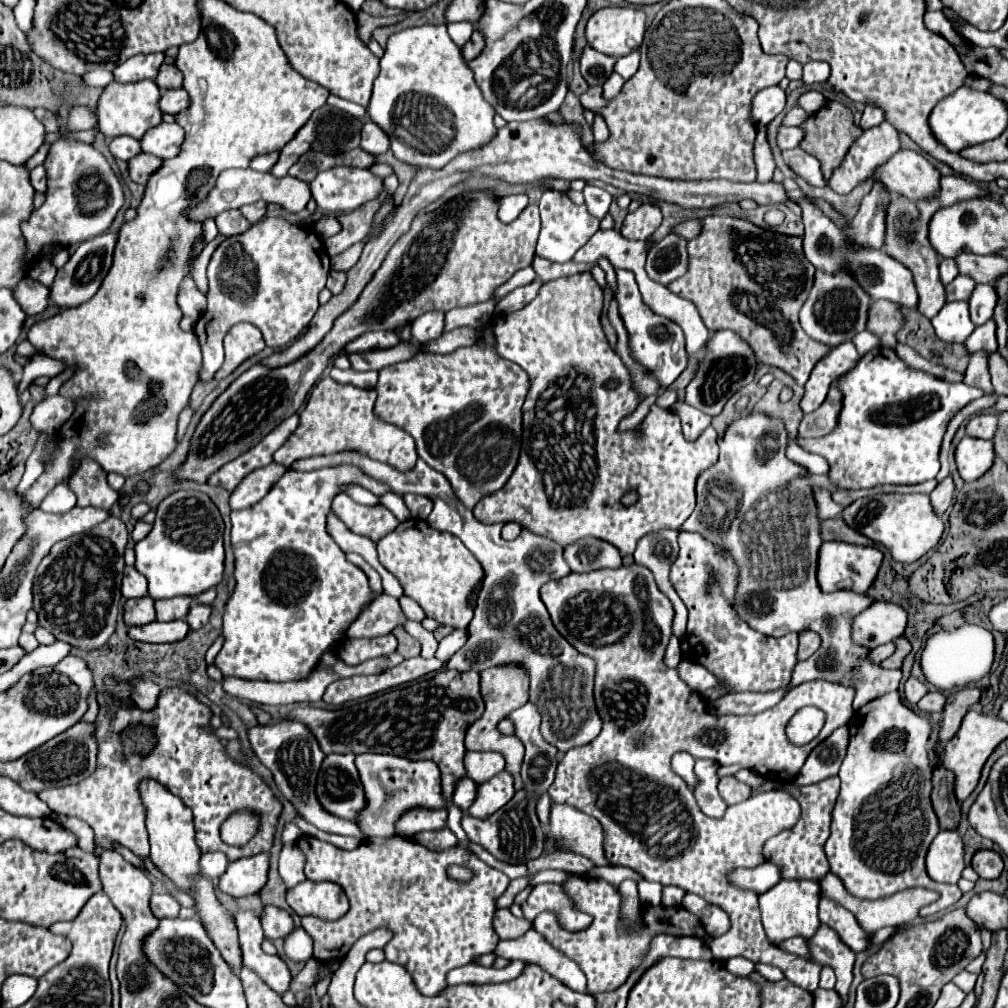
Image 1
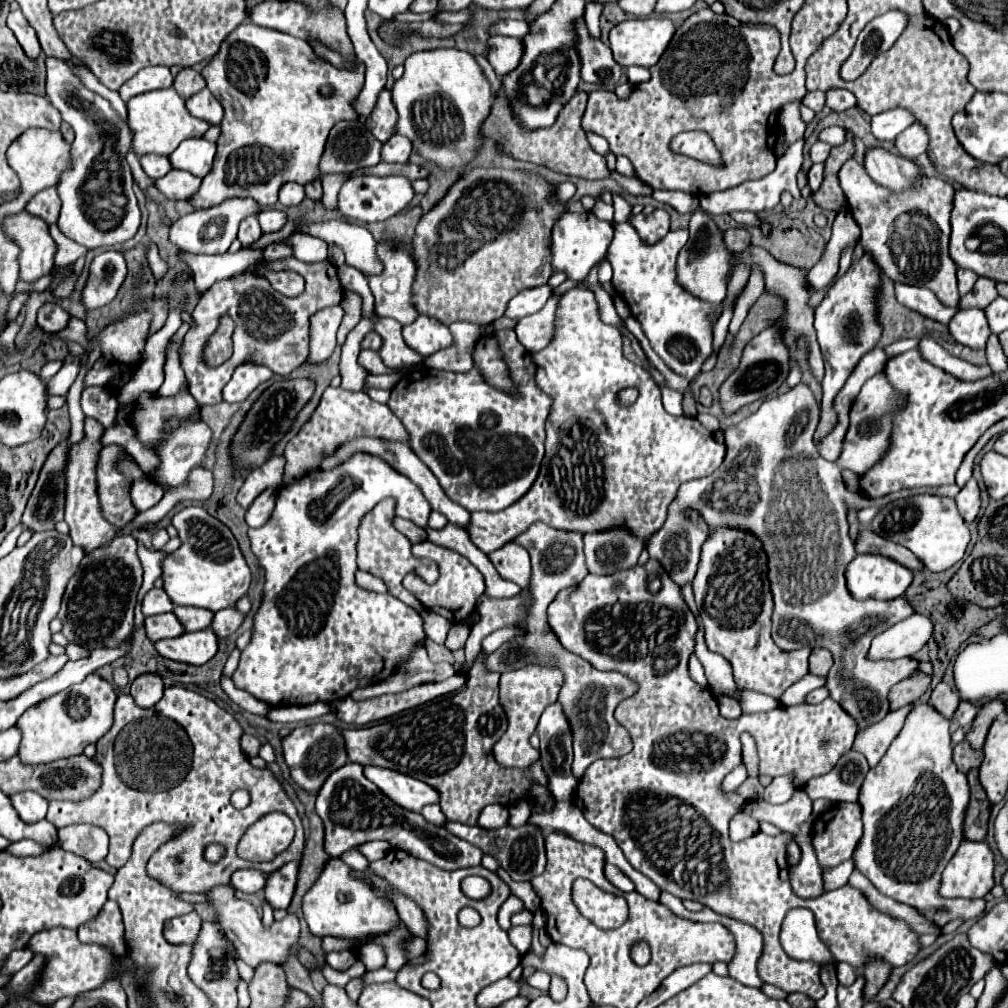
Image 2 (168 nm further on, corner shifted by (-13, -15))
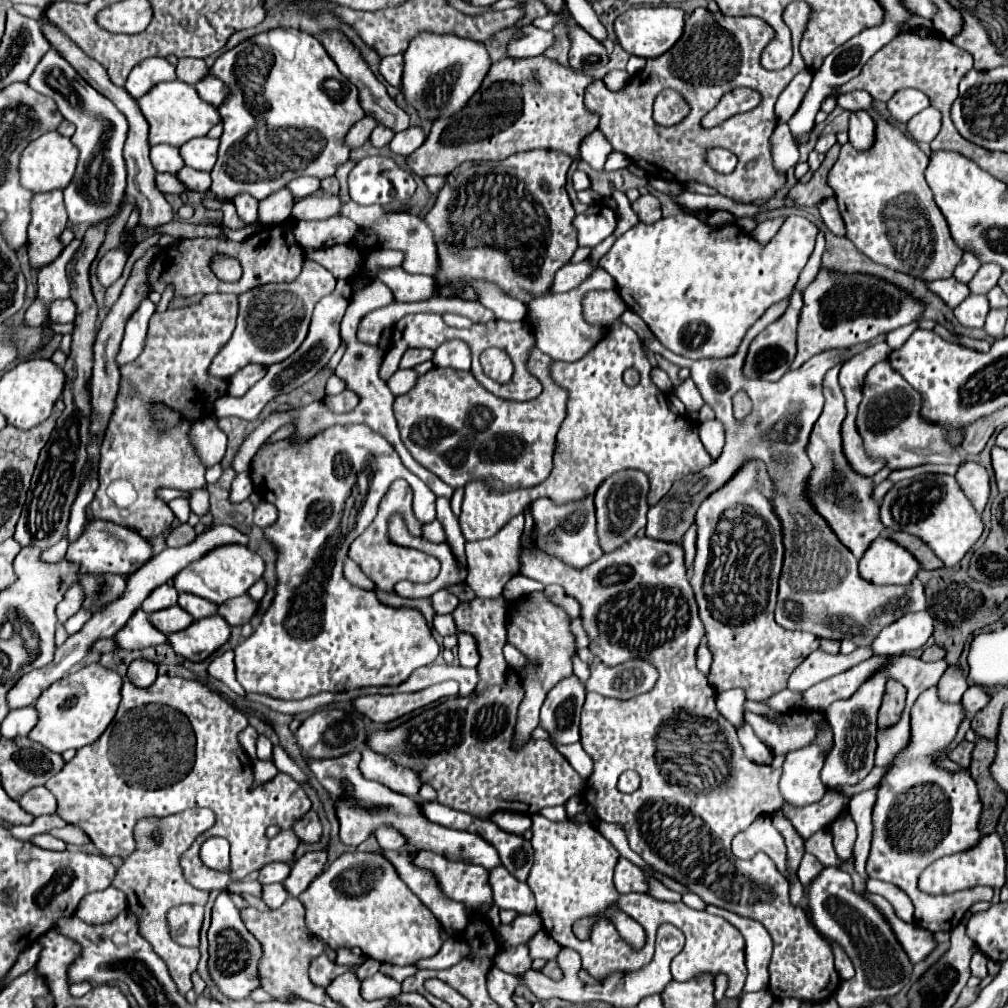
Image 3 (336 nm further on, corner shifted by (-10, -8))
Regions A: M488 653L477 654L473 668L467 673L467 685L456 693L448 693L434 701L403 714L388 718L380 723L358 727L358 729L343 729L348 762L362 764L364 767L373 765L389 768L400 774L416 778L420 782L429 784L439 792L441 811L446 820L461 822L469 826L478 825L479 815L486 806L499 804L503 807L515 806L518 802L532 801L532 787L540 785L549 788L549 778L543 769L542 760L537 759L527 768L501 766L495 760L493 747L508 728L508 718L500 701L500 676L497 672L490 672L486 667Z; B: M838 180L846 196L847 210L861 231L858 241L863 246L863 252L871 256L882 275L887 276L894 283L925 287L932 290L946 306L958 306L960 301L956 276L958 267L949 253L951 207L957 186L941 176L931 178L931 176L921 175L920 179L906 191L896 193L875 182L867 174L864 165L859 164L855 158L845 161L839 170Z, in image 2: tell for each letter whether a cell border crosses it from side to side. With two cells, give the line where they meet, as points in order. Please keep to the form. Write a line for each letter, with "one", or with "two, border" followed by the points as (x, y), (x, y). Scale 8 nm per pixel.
A: one
B: one

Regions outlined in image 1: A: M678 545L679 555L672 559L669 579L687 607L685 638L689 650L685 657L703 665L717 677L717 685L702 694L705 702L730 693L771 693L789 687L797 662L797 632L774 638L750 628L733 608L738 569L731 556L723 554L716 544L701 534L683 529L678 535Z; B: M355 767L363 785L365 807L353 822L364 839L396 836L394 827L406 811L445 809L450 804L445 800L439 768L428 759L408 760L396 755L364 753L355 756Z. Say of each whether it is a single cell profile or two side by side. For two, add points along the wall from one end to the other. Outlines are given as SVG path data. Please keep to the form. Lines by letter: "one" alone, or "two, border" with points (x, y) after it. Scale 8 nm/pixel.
A: one
B: one

